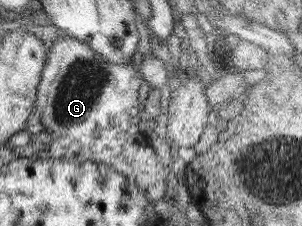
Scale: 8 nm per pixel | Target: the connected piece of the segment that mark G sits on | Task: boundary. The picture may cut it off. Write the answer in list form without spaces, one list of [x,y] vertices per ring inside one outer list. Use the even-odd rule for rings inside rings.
[[[59,37],[57,40],[45,42],[45,45],[47,61],[41,73],[38,100],[34,109],[39,114],[39,121],[46,128],[45,131],[53,136],[53,141],[46,146],[41,155],[47,159],[70,160],[79,157],[80,160],[93,160],[124,174],[142,191],[147,201],[153,203],[162,200],[168,195],[166,171],[159,156],[153,153],[151,147],[145,145],[149,141],[149,134],[141,133],[137,127],[141,120],[139,106],[144,104],[144,92],[147,88],[138,57],[131,57],[121,64],[111,64],[93,51],[88,43],[69,37]]]

